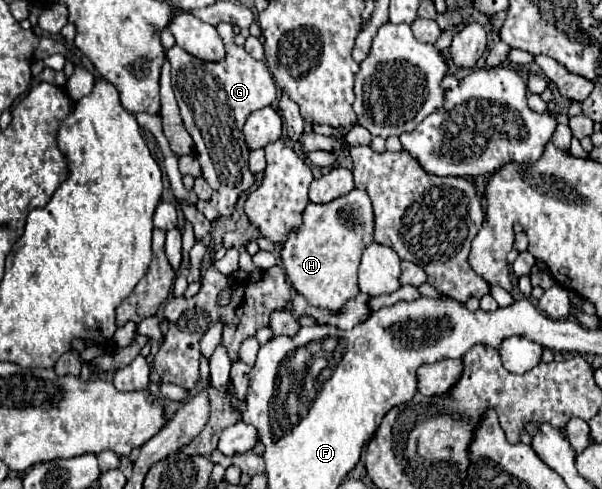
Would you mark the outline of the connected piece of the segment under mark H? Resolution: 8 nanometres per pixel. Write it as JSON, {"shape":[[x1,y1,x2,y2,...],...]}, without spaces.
{"shape":[[353,189,351,193,333,199,325,205,313,205,309,203,303,213,303,225,297,233,289,235,287,243,281,249,281,261,287,271,289,281,293,283,295,291,301,293,309,305,321,307,321,309,341,309,349,299,353,299,359,293,357,287,357,269,361,263,361,253,367,245,373,243,373,209,369,195,361,189]]}

